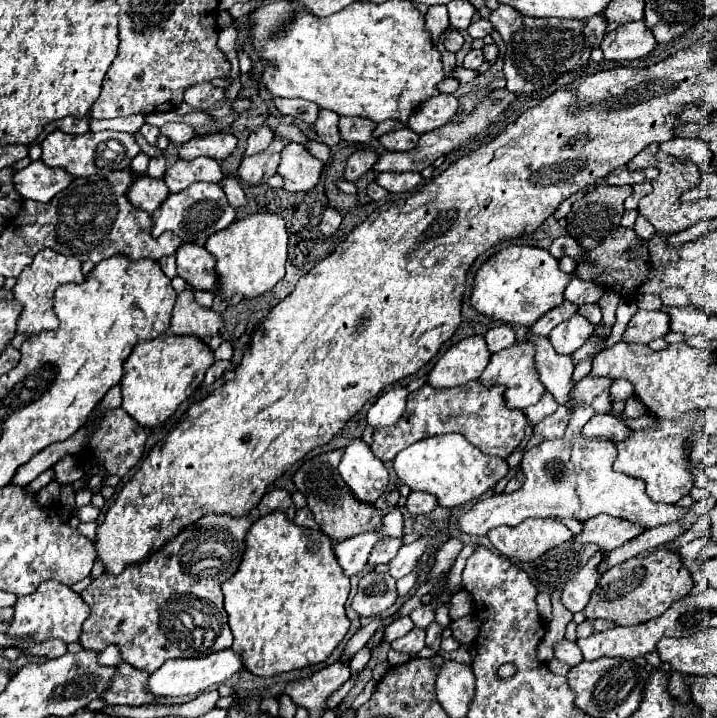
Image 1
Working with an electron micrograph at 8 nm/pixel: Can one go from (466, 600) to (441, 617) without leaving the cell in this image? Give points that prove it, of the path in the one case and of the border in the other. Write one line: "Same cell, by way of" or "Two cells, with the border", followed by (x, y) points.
Two cells, with the border (450, 602), (451, 606), (449, 606), (449, 616), (451, 617), (452, 621)

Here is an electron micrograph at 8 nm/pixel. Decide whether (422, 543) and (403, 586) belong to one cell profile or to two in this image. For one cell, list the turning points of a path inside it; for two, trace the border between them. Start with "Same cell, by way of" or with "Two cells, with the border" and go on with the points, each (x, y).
Two cells, with the border (396, 581), (411, 573), (413, 569), (418, 565), (418, 562), (420, 560)

